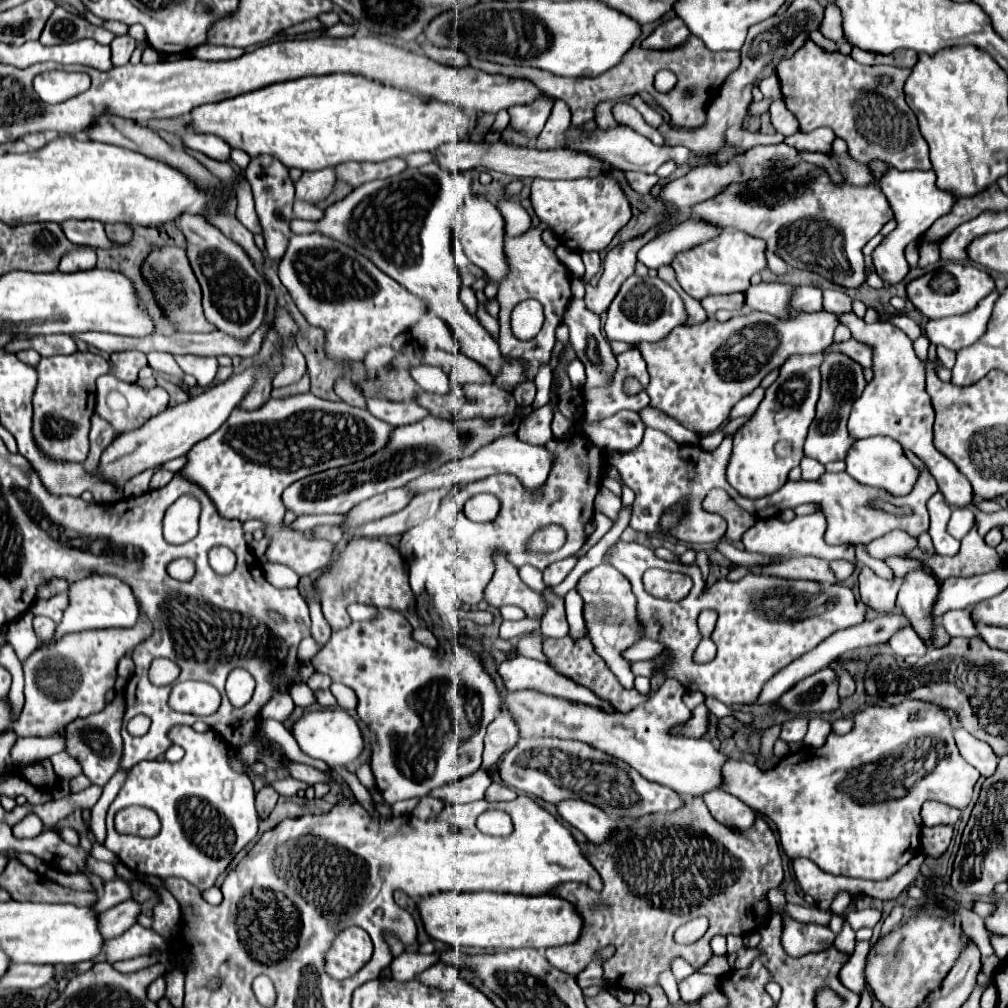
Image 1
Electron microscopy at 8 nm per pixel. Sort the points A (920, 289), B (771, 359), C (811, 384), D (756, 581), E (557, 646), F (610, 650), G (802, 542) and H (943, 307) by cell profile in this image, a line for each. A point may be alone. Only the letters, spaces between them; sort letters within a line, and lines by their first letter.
A H
B
C
D
E
F
G

